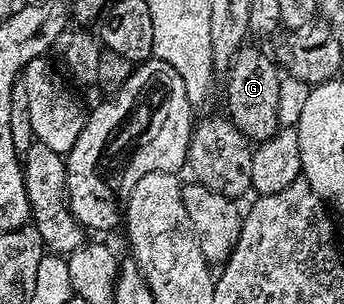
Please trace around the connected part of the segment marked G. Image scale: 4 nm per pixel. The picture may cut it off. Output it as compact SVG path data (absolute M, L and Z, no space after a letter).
M243 46L233 55L225 80L225 100L229 103L228 119L250 142L260 142L274 136L278 130L279 86L283 79L278 65L265 52Z

